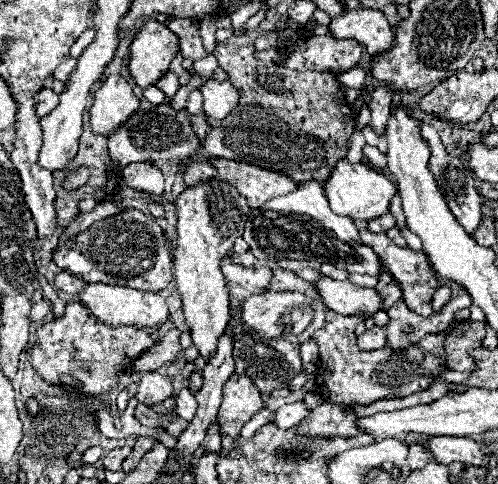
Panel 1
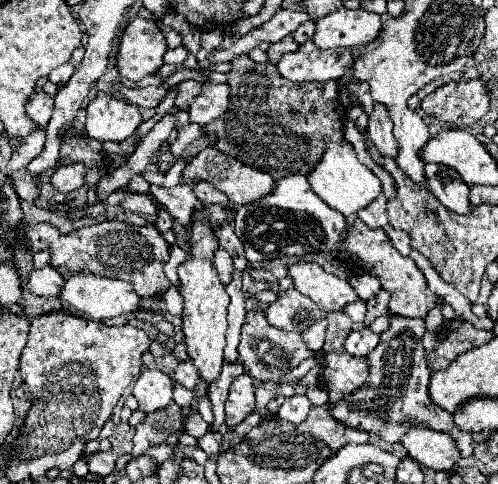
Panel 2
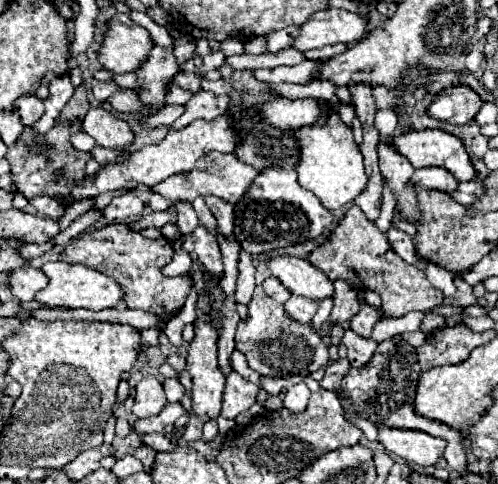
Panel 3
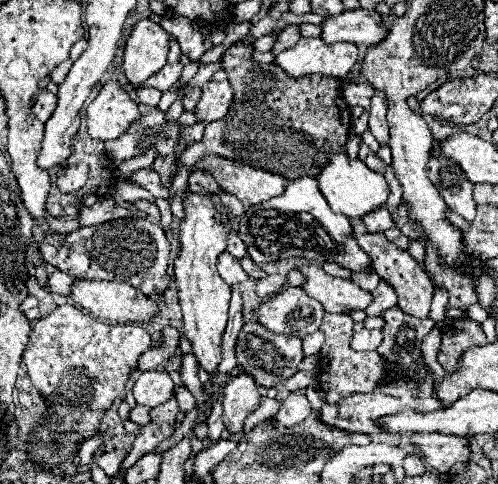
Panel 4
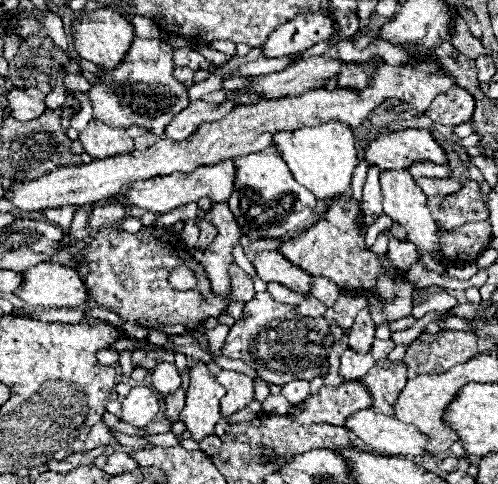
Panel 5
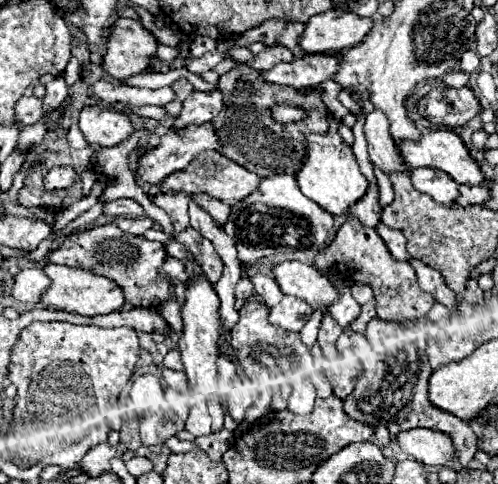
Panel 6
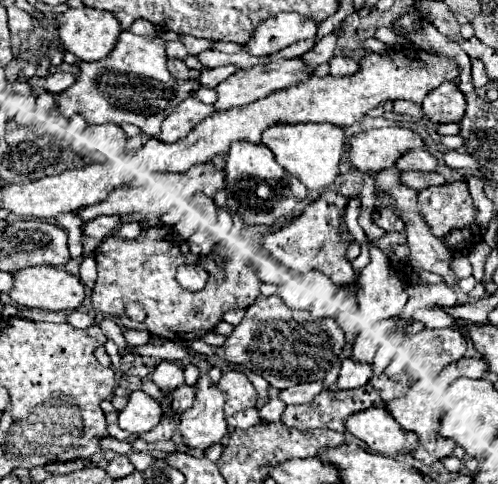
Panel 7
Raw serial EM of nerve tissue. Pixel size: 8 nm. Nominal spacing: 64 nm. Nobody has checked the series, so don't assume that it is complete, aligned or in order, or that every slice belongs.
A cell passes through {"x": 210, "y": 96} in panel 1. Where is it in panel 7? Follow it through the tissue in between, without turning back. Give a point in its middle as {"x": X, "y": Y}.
{"x": 178, "y": 124}

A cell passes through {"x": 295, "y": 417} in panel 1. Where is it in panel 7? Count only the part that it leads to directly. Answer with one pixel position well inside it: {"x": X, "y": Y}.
{"x": 300, "y": 395}

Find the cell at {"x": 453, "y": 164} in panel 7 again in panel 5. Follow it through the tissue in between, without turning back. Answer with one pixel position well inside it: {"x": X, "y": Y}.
{"x": 493, "y": 174}

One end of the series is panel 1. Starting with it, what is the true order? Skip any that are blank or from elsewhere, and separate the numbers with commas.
1, 4, 2, 6, 3, 5, 7

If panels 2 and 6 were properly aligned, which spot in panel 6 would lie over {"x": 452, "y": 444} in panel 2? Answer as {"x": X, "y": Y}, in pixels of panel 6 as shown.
{"x": 458, "y": 442}

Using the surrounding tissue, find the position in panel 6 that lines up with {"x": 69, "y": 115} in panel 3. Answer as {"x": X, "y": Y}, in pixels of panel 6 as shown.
{"x": 63, "y": 117}

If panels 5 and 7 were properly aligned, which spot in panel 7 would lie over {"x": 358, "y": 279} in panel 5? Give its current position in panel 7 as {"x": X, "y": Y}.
{"x": 353, "y": 275}

